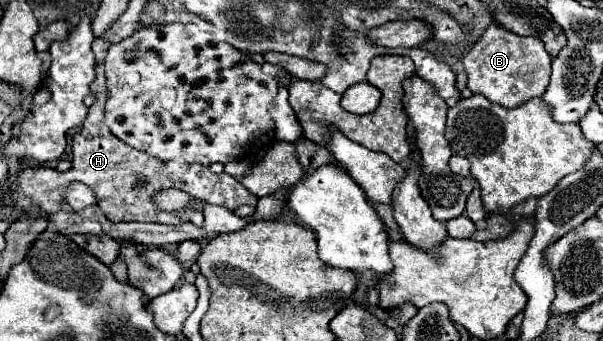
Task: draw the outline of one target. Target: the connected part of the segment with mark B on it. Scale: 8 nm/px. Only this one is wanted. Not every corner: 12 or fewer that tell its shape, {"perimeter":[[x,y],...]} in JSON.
{"perimeter":[[497,24],[463,54],[467,88],[503,108],[543,96],[541,40]]}

